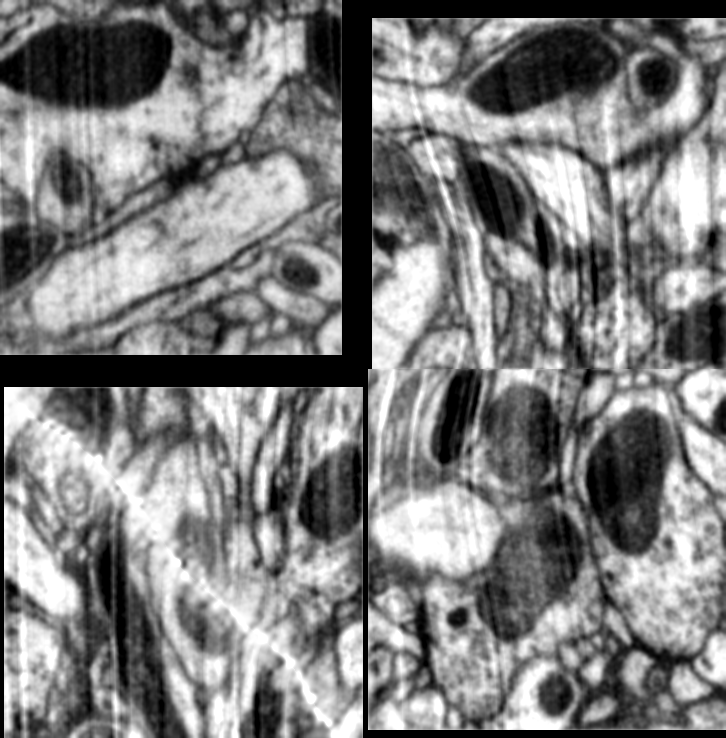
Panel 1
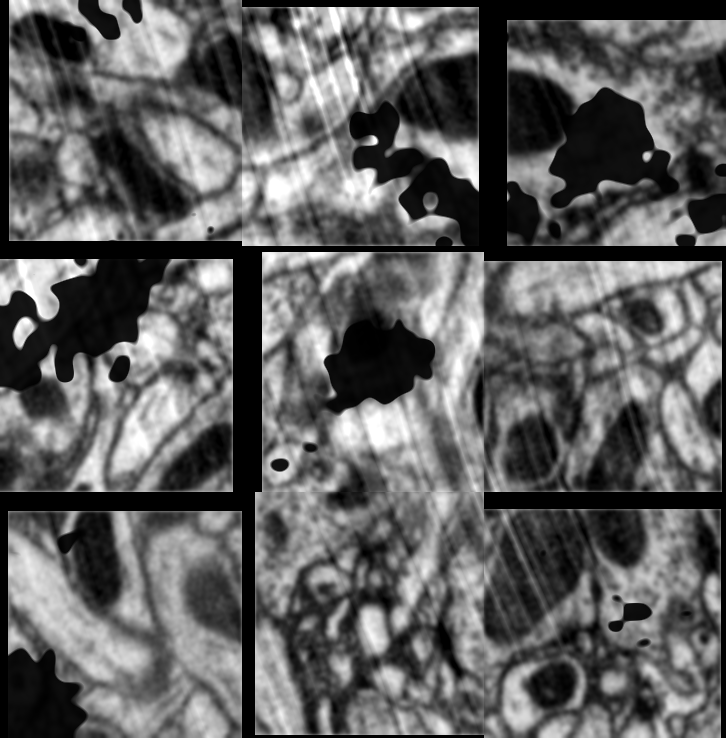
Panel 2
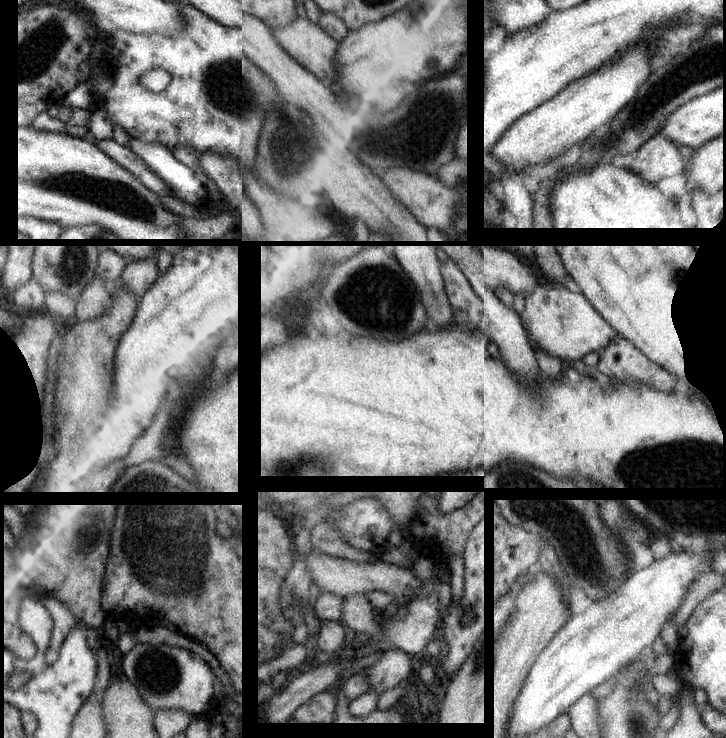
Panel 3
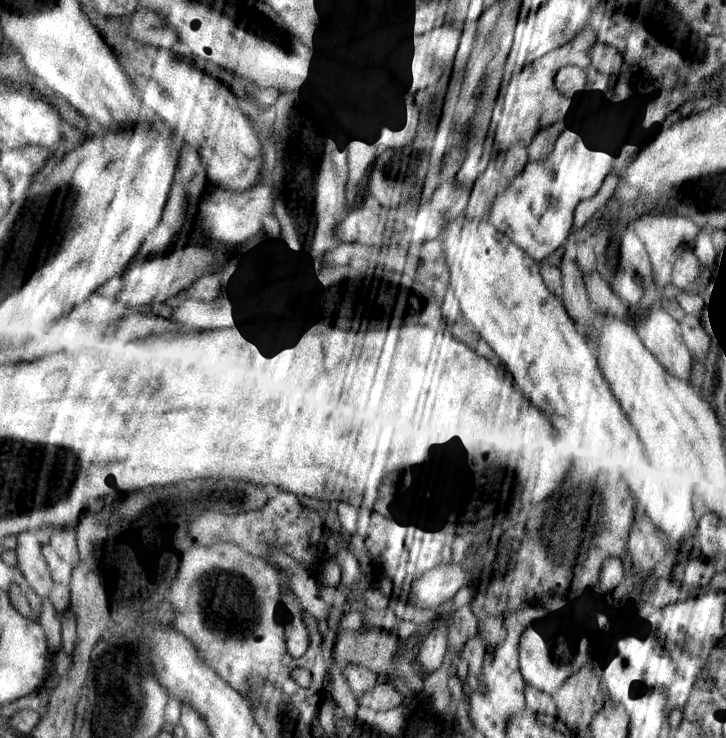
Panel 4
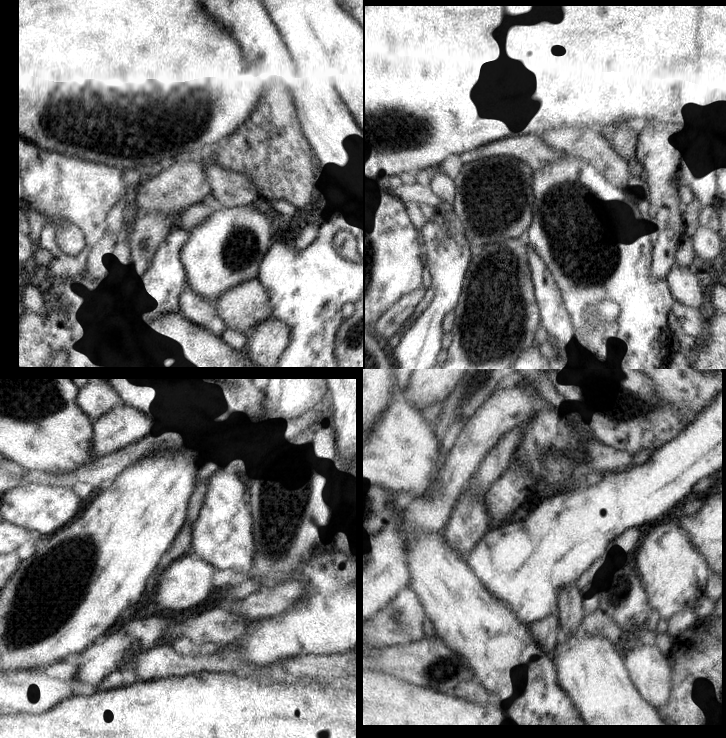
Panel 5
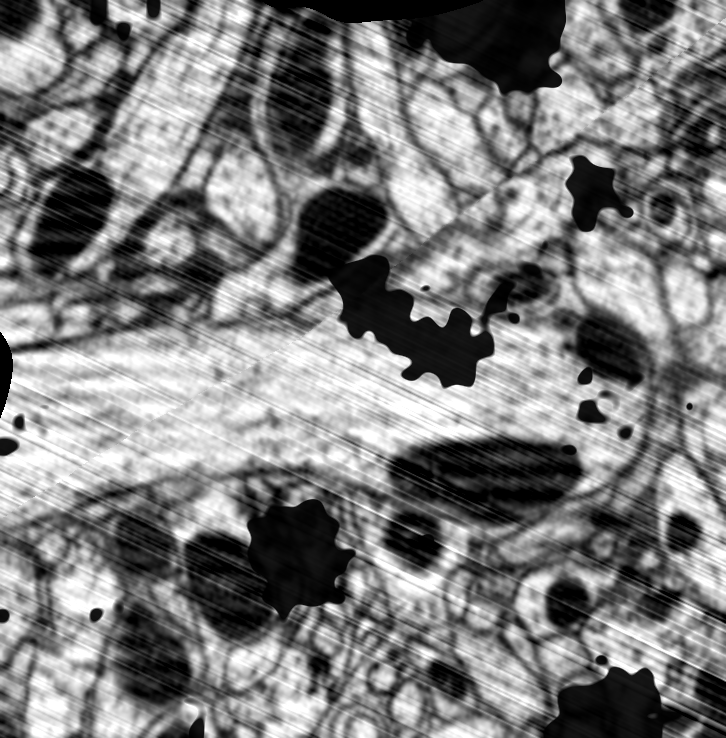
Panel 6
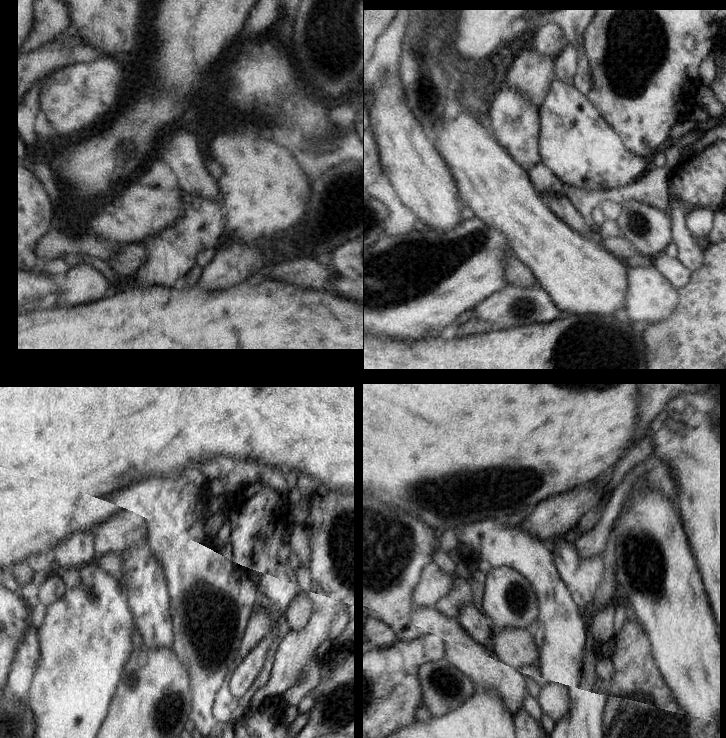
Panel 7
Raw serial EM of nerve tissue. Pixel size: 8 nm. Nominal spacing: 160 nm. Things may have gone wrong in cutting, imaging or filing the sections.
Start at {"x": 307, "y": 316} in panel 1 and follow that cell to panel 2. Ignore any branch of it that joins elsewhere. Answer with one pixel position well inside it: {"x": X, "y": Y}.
{"x": 597, "y": 329}

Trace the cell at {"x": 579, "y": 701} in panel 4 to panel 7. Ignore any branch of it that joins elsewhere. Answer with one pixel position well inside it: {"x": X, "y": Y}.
{"x": 515, "y": 647}

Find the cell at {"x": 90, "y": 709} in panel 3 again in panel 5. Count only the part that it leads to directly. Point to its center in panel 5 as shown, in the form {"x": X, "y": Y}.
{"x": 268, "y": 342}

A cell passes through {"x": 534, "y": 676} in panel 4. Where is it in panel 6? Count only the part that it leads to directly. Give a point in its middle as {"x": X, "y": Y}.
{"x": 555, "y": 598}

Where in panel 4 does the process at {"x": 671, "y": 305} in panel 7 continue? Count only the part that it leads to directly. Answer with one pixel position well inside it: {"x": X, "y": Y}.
{"x": 659, "y": 332}

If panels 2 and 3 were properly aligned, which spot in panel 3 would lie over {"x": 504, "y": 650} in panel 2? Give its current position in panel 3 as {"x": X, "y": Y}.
{"x": 210, "y": 653}

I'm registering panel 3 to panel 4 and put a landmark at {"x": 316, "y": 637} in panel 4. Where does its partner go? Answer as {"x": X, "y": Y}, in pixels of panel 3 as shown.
{"x": 444, "y": 615}

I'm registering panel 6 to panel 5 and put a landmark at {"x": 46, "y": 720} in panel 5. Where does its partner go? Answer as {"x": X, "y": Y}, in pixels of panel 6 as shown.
{"x": 48, "y": 366}

